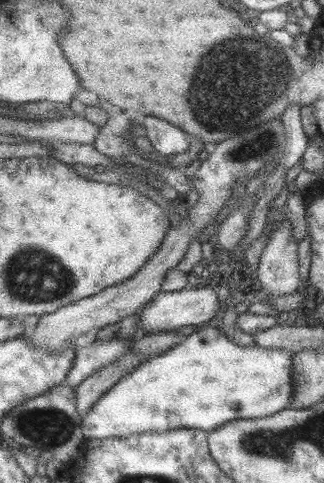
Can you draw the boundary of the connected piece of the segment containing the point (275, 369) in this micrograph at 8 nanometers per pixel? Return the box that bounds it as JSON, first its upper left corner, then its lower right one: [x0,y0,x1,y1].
[83,327,293,439]

